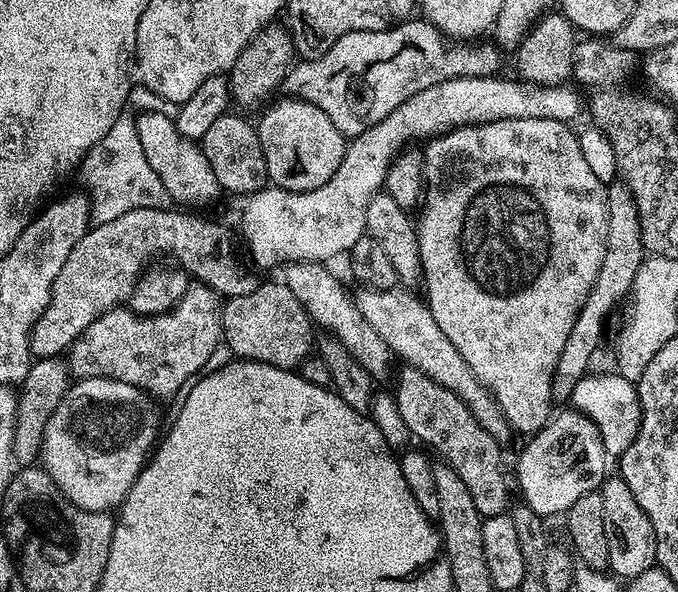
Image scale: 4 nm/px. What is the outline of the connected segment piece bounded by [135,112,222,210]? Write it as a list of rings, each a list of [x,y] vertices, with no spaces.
[[[140,112],[135,121],[146,162],[150,162],[150,170],[162,178],[169,201],[188,210],[204,210],[207,204],[222,196],[218,178],[214,178],[214,170],[210,170],[210,162],[206,162],[206,154],[197,141],[189,140],[179,132],[173,117],[157,112]]]

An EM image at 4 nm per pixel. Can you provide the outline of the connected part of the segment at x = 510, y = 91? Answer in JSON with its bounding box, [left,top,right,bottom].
[240,75,582,268]

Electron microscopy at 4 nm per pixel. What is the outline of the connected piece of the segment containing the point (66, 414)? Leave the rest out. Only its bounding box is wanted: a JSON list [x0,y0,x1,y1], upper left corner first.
[39,376,162,513]

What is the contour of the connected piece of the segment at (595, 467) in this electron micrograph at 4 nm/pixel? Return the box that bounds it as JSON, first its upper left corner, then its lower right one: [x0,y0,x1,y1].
[516,410,606,518]

